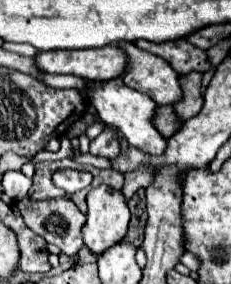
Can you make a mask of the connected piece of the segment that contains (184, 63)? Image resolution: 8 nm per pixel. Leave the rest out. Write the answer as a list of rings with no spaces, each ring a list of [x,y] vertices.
[[[184,38],[174,40],[174,42],[162,42],[162,44],[136,40],[136,46],[142,48],[144,52],[150,52],[150,54],[164,58],[180,76],[190,74],[190,72],[202,72],[204,74],[212,68],[208,62],[208,54],[202,52],[200,48],[192,46]]]

